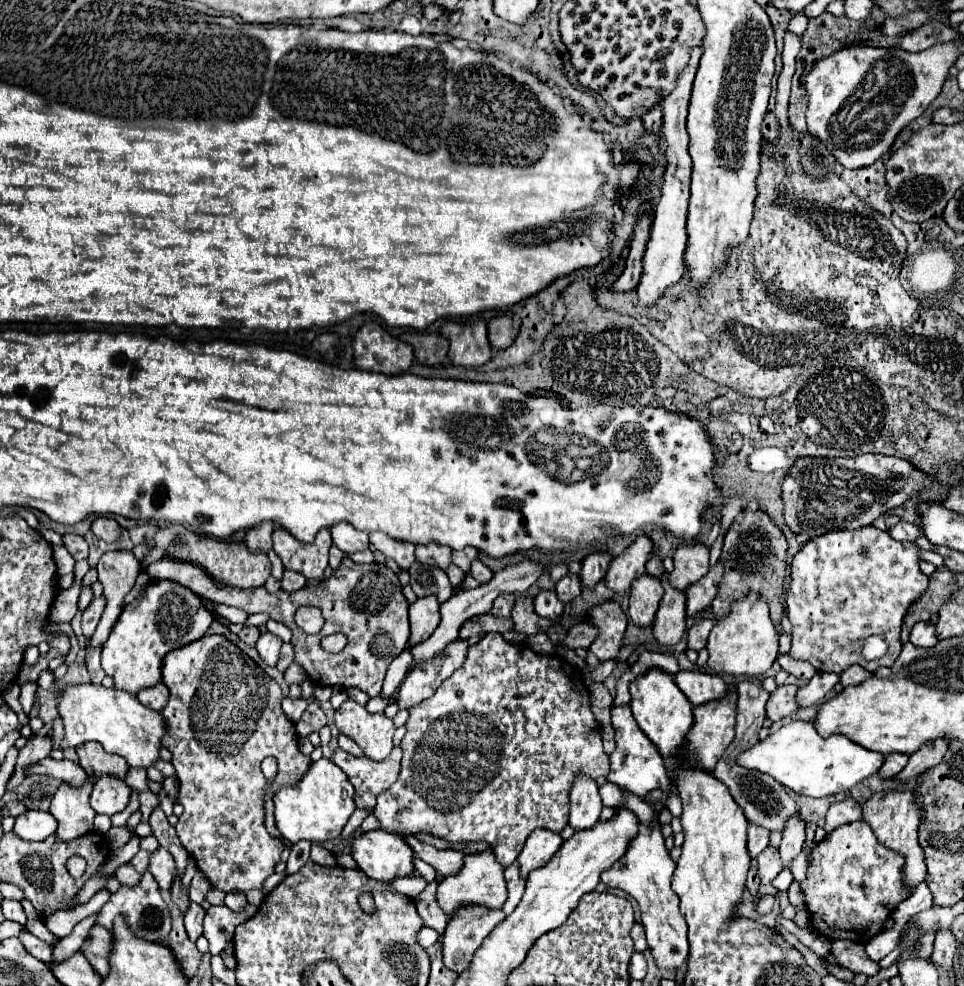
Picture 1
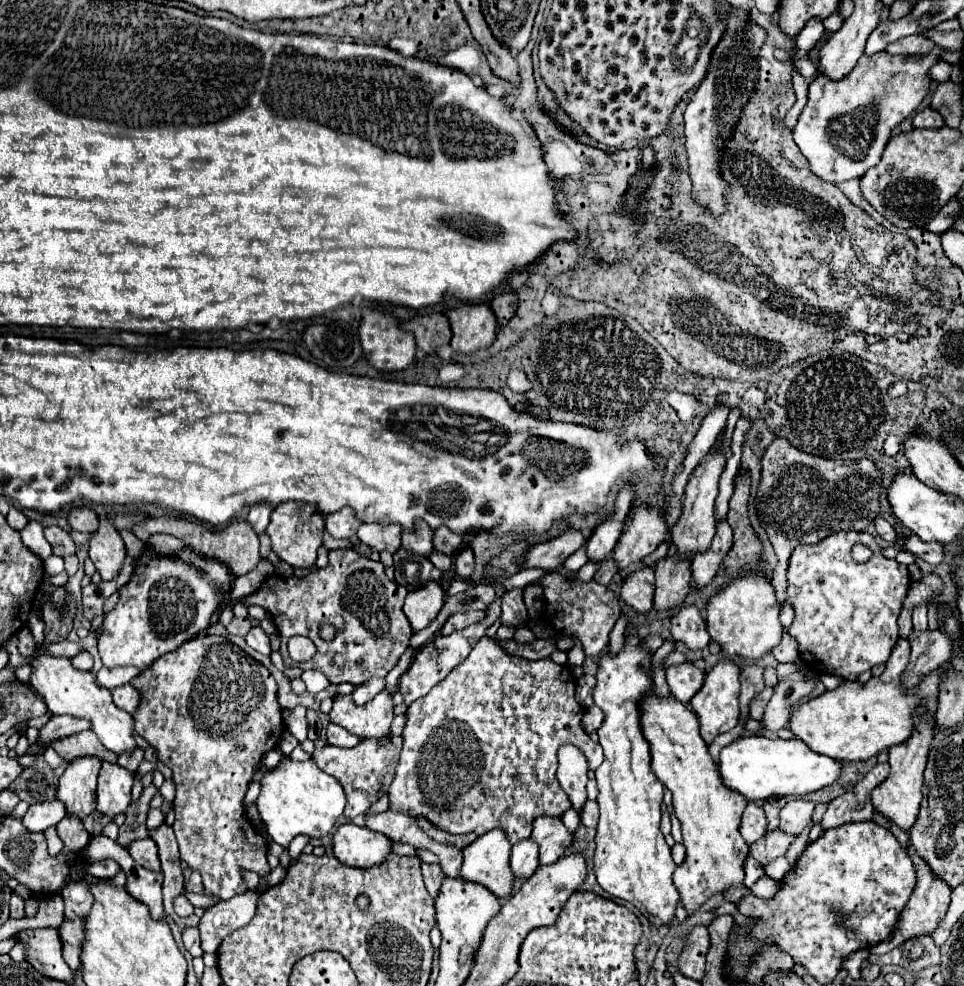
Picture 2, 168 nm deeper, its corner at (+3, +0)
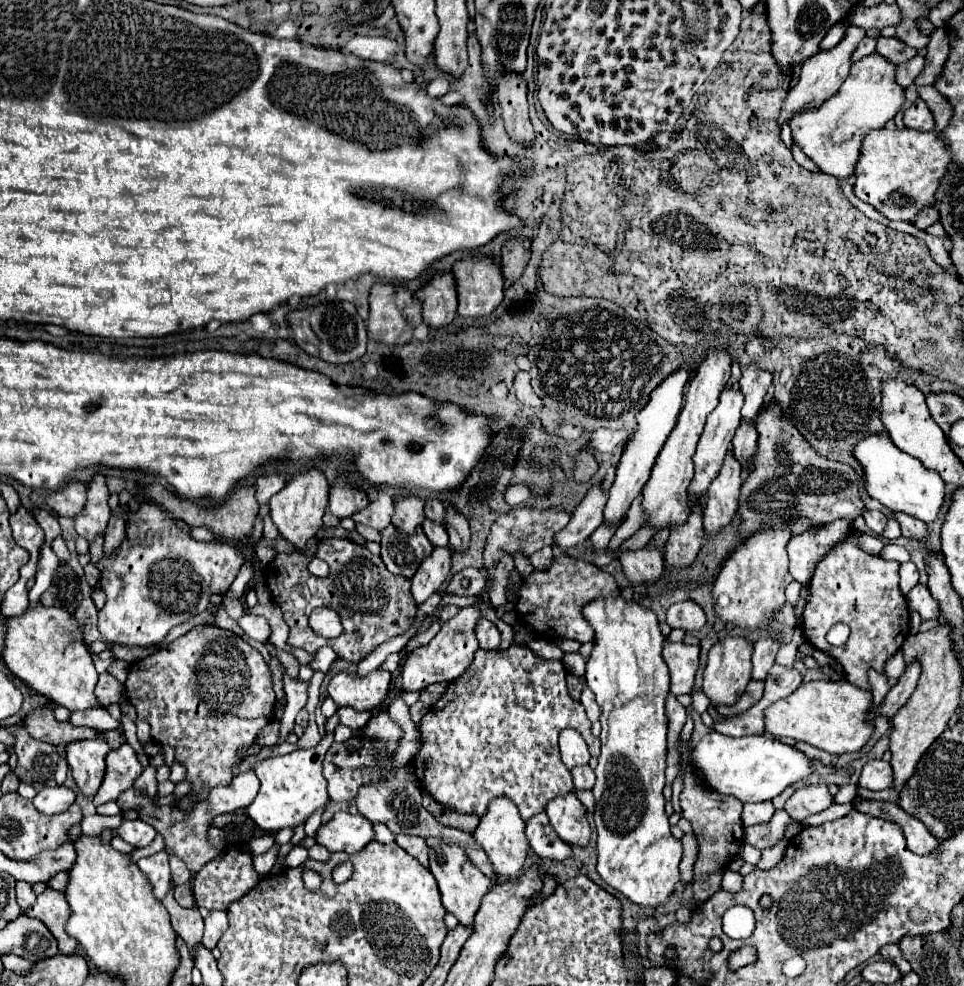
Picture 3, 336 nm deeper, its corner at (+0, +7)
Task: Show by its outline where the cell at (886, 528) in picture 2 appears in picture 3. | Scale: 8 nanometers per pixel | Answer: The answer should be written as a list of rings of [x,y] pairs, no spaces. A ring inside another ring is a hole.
[[[865,511],[863,513],[869,529],[875,533],[875,535],[881,535],[883,529],[885,529],[885,523],[887,523],[887,517],[881,513],[881,511]]]

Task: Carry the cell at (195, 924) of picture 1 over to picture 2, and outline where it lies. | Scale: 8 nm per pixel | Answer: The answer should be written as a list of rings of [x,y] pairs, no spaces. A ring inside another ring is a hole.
[[[188,928],[182,932],[182,942],[184,948],[192,954],[192,956],[202,956],[202,946],[200,946],[200,932],[196,928]]]

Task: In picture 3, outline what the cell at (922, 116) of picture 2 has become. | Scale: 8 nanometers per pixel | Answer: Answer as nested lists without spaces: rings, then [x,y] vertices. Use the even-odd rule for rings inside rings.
[[[915,99],[911,103],[911,107],[903,115],[903,123],[905,123],[905,127],[917,129],[917,131],[931,131],[935,125],[931,111],[927,109],[927,105],[921,99]]]

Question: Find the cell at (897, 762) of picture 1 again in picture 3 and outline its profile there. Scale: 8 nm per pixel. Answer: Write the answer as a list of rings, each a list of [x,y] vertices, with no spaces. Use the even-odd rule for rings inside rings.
[[[883,759],[867,761],[867,765],[863,767],[859,785],[867,787],[871,791],[883,791],[883,789],[893,787],[893,769],[891,769],[891,765],[885,763]]]

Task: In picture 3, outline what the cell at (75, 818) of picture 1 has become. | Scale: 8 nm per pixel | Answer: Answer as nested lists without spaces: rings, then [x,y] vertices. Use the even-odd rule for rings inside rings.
[[[103,737],[75,741],[65,747],[65,759],[83,795],[95,795],[99,791],[105,775],[105,755],[109,749],[111,747]]]

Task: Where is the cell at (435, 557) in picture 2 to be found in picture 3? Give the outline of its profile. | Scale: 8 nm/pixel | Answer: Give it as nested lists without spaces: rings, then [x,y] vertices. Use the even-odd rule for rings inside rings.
[[[425,519],[421,527],[423,527],[425,535],[429,537],[429,541],[431,541],[433,545],[447,543],[447,533],[445,533],[445,527],[443,527],[441,523],[431,523],[431,519]]]

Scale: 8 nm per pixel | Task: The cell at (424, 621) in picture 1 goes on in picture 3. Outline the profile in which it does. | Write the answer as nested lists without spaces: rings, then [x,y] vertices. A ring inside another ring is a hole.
[[[433,547],[431,555],[423,559],[419,571],[411,577],[411,593],[417,605],[425,603],[439,585],[447,579],[451,569],[451,549],[449,547]]]

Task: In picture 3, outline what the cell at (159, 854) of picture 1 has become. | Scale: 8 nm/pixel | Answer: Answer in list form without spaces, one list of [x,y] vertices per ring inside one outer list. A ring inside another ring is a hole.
[[[139,819],[137,821],[123,821],[115,829],[115,833],[123,841],[127,841],[127,843],[131,843],[135,847],[147,847],[155,839],[155,829],[151,825],[147,825],[147,823],[143,823],[143,821],[139,821]]]

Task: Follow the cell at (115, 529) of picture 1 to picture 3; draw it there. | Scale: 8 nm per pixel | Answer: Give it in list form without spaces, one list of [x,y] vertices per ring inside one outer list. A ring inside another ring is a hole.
[[[71,479],[71,483],[67,483],[67,487],[47,493],[47,497],[45,497],[47,505],[57,515],[63,515],[63,517],[75,517],[77,513],[81,513],[85,499],[87,499],[87,487],[77,479]]]

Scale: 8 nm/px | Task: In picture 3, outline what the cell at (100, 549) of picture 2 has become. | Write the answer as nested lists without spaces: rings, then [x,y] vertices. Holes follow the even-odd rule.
[[[95,475],[87,485],[87,503],[83,511],[73,517],[75,531],[83,535],[87,541],[93,541],[107,527],[111,515],[107,499],[109,499],[109,489],[105,485],[105,477]]]

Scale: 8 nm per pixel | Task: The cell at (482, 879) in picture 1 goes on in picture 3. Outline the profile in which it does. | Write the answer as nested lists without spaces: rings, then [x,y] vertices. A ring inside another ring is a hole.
[[[507,797],[493,799],[487,807],[487,813],[481,817],[479,827],[473,831],[473,837],[485,849],[485,853],[493,863],[493,869],[499,873],[501,879],[515,879],[521,875],[529,851],[529,843],[525,835],[525,821],[521,819],[519,809],[513,805],[511,799]]]

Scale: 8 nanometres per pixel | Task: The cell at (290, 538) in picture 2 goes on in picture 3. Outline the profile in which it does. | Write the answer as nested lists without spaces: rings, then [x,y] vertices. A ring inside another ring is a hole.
[[[311,467],[303,473],[297,473],[291,477],[291,481],[283,487],[283,491],[275,493],[269,501],[271,505],[271,517],[277,525],[279,533],[291,541],[297,549],[303,549],[307,539],[311,539],[323,525],[321,517],[329,505],[329,483],[323,475],[323,471]]]

